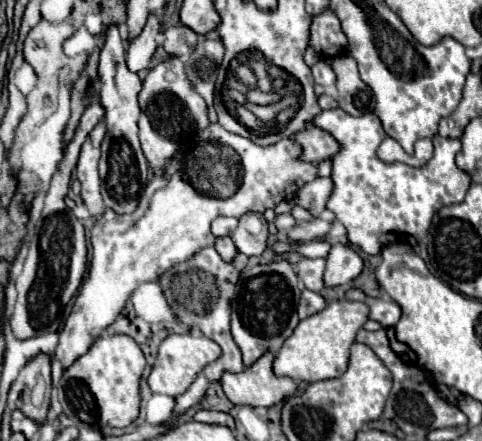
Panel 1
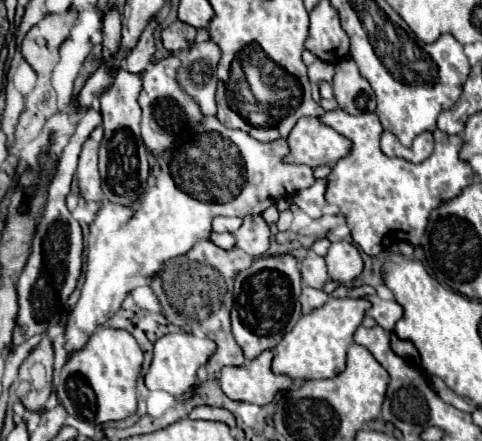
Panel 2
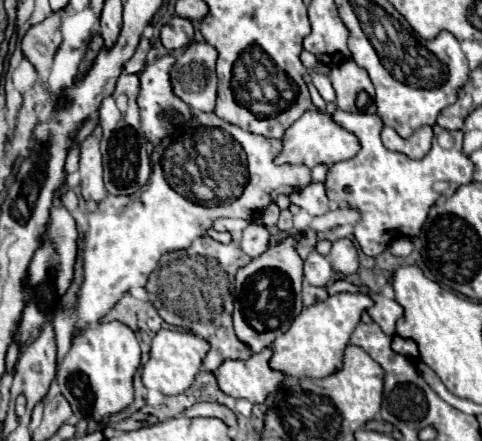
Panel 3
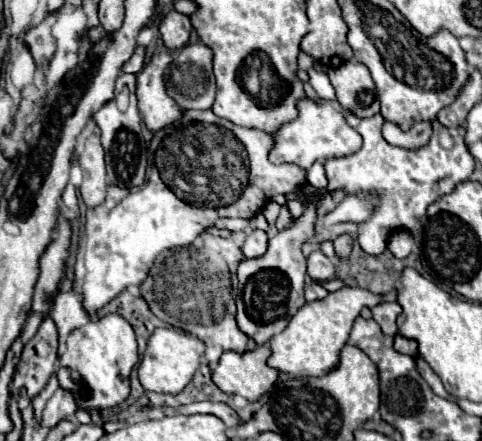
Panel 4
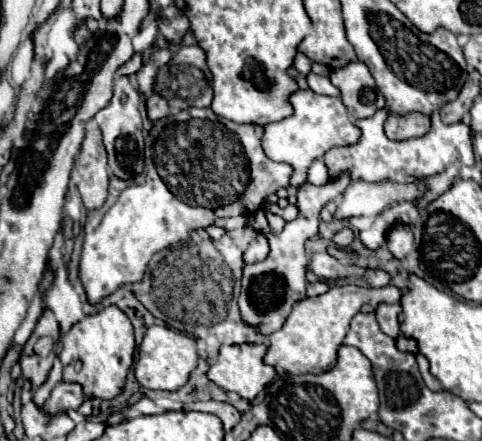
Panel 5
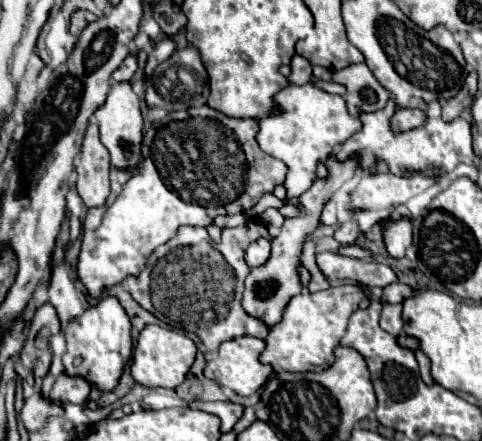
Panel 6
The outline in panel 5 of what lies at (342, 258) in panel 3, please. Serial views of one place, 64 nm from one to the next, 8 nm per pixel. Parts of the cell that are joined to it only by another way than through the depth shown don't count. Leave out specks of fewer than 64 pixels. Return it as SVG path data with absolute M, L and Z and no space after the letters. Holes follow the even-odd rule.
M342 228L334 238L332 238L332 242L338 246L338 248L348 248L350 244L352 244L352 240L354 240L354 234L352 234L352 230L348 230L348 228Z

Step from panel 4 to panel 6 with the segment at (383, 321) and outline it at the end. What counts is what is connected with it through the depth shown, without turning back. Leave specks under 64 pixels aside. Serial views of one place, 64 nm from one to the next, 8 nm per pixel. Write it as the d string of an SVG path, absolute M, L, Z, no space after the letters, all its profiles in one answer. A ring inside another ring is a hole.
M382 304L380 314L380 326L392 336L398 336L402 332L402 304Z

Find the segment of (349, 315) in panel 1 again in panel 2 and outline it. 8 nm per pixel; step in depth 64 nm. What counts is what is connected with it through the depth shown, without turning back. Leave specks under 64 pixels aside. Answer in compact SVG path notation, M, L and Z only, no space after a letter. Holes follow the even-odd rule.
M328 298L328 302L316 312L304 314L292 332L288 332L274 348L272 372L286 374L292 380L318 380L340 374L346 368L346 350L368 308L370 302L366 298Z

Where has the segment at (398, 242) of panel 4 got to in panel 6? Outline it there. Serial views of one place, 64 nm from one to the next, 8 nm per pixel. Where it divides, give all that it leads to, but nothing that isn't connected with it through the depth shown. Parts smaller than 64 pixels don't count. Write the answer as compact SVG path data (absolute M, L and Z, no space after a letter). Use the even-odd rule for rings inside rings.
M396 220L396 222L388 224L388 228L384 230L384 244L392 256L402 258L412 244L410 220Z

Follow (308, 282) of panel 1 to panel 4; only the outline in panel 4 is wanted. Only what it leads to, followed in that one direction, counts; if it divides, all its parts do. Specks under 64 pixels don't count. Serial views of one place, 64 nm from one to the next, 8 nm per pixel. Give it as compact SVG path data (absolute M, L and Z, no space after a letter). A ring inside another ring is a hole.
M320 250L312 252L308 256L308 276L314 282L324 282L324 280L334 278L334 264L332 264L332 260L326 258Z

